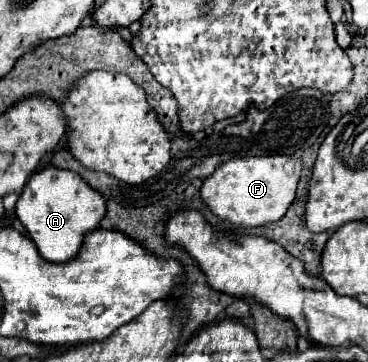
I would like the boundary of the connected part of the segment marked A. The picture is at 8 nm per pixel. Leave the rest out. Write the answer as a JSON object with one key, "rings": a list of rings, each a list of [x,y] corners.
{"rings":[[[48,165],[26,181],[16,201],[16,215],[34,241],[38,253],[52,263],[70,261],[82,245],[84,233],[96,229],[106,215],[104,197],[92,189],[78,173]]]}

